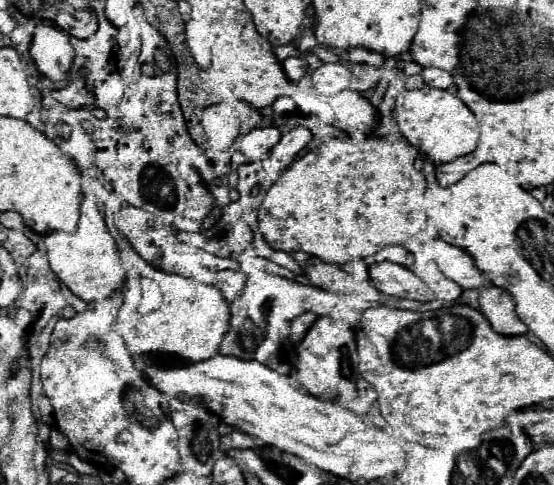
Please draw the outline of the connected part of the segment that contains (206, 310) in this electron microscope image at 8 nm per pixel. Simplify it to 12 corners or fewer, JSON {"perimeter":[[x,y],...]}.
{"perimeter":[[114,237],[126,283],[162,289],[158,309],[118,309],[116,329],[142,337],[144,353],[210,359],[228,303],[202,285],[146,263]]}

